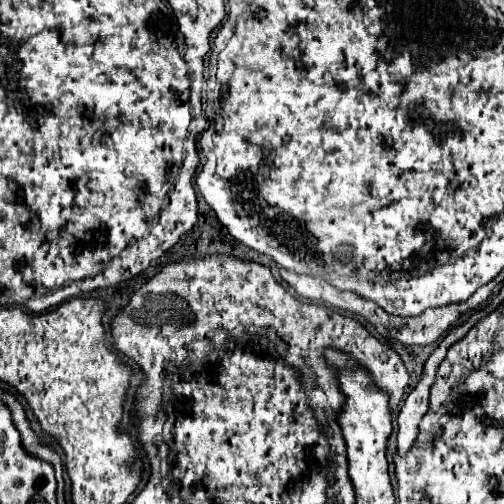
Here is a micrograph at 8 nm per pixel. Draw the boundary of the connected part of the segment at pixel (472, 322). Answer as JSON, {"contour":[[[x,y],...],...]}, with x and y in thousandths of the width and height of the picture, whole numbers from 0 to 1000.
{"contour":[[[984,587],[980,599],[972,599],[956,623],[937,623],[921,643],[913,643],[909,651],[901,651],[897,659],[889,659],[889,667],[881,667],[881,675],[873,679],[873,687],[861,694],[861,702],[849,710],[845,726],[841,726],[841,746],[837,754],[829,758],[829,766],[813,778],[810,794],[802,798],[794,821],[790,821],[790,841],[794,841],[794,857],[790,857],[790,897],[794,905],[806,905],[821,877],[829,873],[829,861],[833,861],[833,833],[837,825],[849,817],[849,806],[853,806],[853,770],[857,762],[865,758],[865,734],[873,726],[873,718],[885,710],[885,698],[897,683],[905,683],[909,675],[921,671],[921,663],[944,647],[960,627],[968,627],[988,603],[996,599],[996,587]]]}

